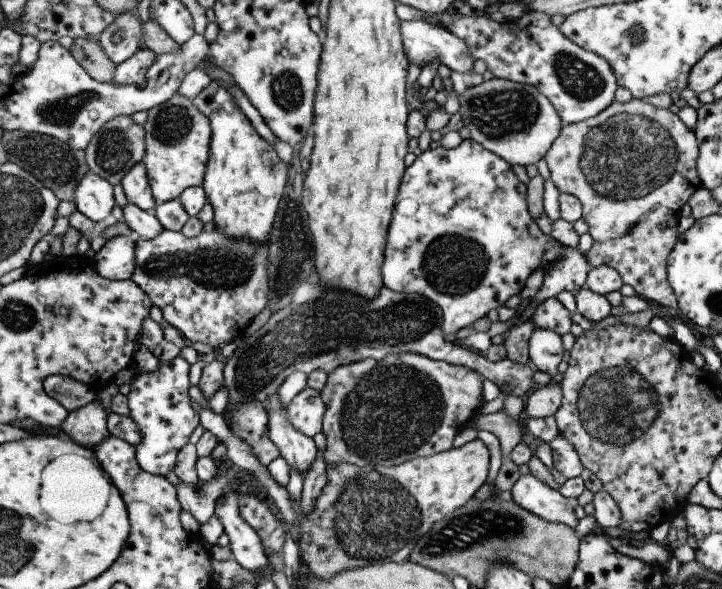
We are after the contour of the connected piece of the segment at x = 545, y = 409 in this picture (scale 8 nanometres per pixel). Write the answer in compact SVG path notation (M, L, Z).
M553 381L546 386L531 390L524 399L526 414L530 418L555 416L561 406L562 398L562 387Z

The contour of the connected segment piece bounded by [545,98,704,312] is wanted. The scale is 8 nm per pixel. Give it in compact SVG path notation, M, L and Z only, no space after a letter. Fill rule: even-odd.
M633 98L628 101L628 104L614 101L594 118L589 118L576 124L563 124L560 134L556 137L545 156L554 186L561 193L570 193L572 196L576 196L580 200L580 204L582 204L581 218L584 218L584 222L588 224L588 233L594 240L592 247L586 253L590 267L608 265L615 268L616 272L620 273L623 284L630 284L634 288L636 295L642 296L641 298L653 305L659 305L672 312L678 310L678 300L675 291L670 288L670 282L668 282L668 255L671 254L677 238L679 238L678 221L681 218L680 210L682 206L688 202L688 199L696 190L704 187L698 174L698 155L699 144L695 132L688 128L676 113L671 112L670 109L656 108L653 104L647 103L643 99Z

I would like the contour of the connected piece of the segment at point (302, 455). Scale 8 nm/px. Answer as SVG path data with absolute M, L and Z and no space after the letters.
M278 393L266 398L268 402L267 410L267 430L269 439L278 447L280 455L286 460L290 468L299 471L302 478L310 470L312 462L318 456L318 449L312 438L300 434L296 428L292 428L286 408L278 402Z

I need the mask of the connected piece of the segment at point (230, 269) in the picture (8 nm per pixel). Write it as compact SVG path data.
M164 229L153 238L152 240L144 239L138 236L136 243L136 250L134 256L136 256L136 268L130 278L132 282L135 282L142 292L148 294L148 298L153 302L154 306L158 306L162 311L163 319L168 325L173 326L180 332L183 338L186 338L191 344L195 342L201 342L214 348L222 348L224 345L232 342L235 339L242 338L246 328L250 321L262 312L268 304L268 247L266 244L252 244L252 240L236 240L236 238L228 238L224 236L222 232L214 229L212 232L201 232L196 238L188 238L184 236L182 231L172 232L171 230Z

